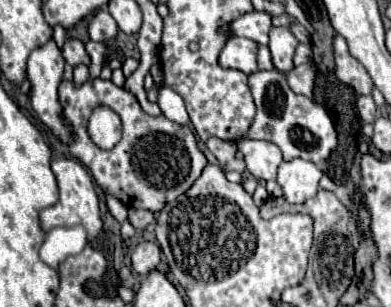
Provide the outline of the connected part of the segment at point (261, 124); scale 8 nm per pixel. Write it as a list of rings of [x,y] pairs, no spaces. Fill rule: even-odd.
[[[258,70],[250,74],[248,84],[256,104],[256,116],[250,128],[246,130],[244,138],[266,140],[276,144],[286,162],[294,158],[302,158],[302,160],[320,164],[330,156],[330,152],[338,144],[338,134],[334,128],[332,116],[322,104],[314,102],[308,96],[292,92],[286,82],[286,76],[278,74],[278,70]]]

